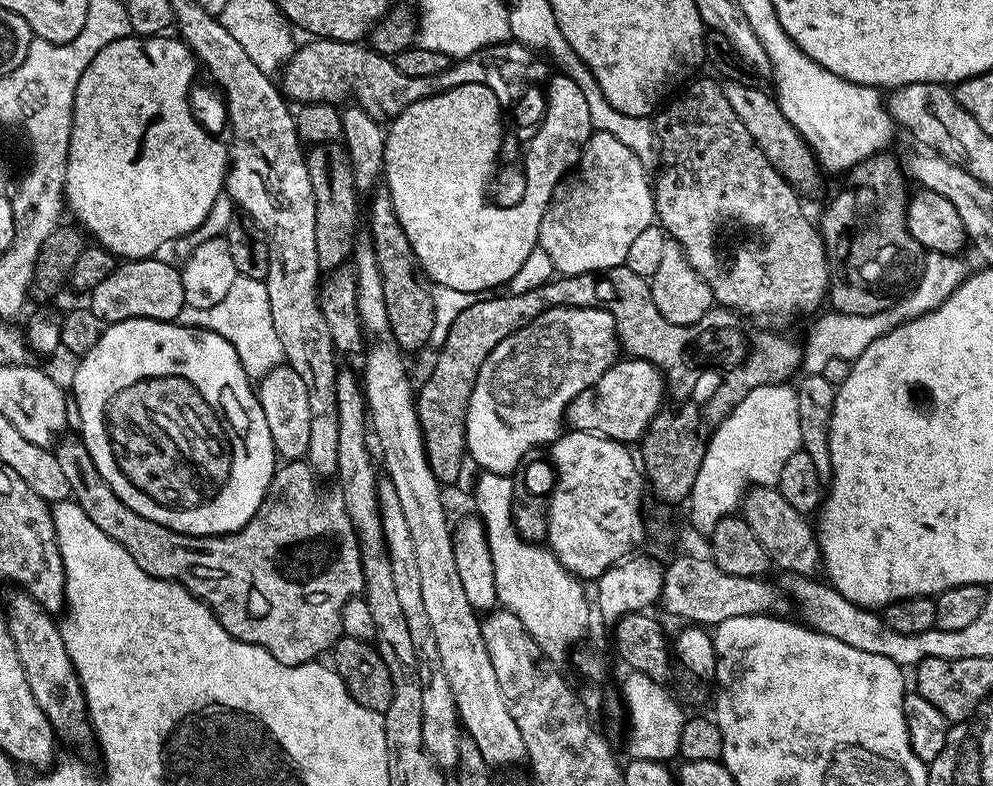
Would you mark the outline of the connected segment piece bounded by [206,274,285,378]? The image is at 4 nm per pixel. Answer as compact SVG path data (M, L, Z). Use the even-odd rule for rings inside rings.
M236 275L226 298L206 312L207 331L216 332L238 354L249 377L259 378L285 363L282 342L278 342L278 330L274 330L274 318L270 318L270 294L262 280Z

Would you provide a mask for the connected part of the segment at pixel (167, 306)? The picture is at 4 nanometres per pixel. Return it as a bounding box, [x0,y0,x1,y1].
[90,258,186,325]

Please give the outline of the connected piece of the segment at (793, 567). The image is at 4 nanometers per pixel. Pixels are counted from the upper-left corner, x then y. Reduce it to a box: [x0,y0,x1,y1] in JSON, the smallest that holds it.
[742,486,821,577]

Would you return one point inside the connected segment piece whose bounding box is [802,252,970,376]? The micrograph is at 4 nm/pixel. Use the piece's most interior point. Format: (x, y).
(837, 335)

